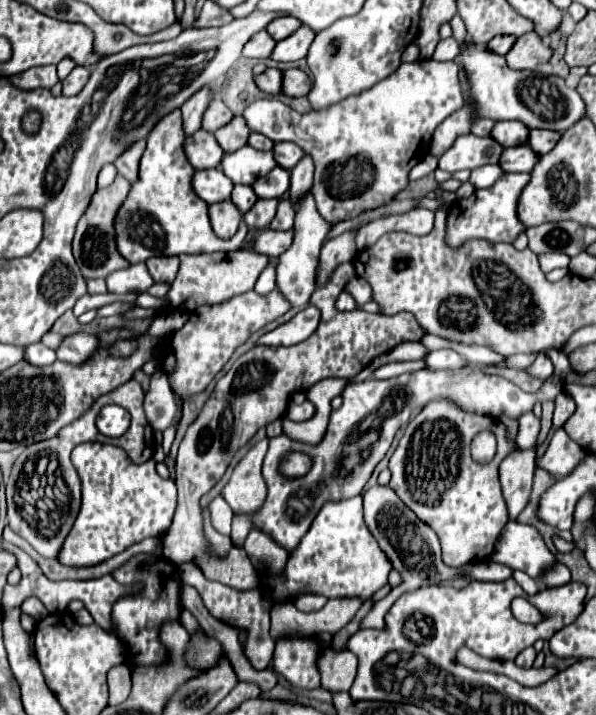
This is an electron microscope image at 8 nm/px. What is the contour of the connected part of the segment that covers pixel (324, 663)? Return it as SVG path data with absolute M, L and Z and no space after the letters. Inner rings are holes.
M329 647L319 657L321 685L329 691L349 691L357 673L357 657L351 651L333 653Z

